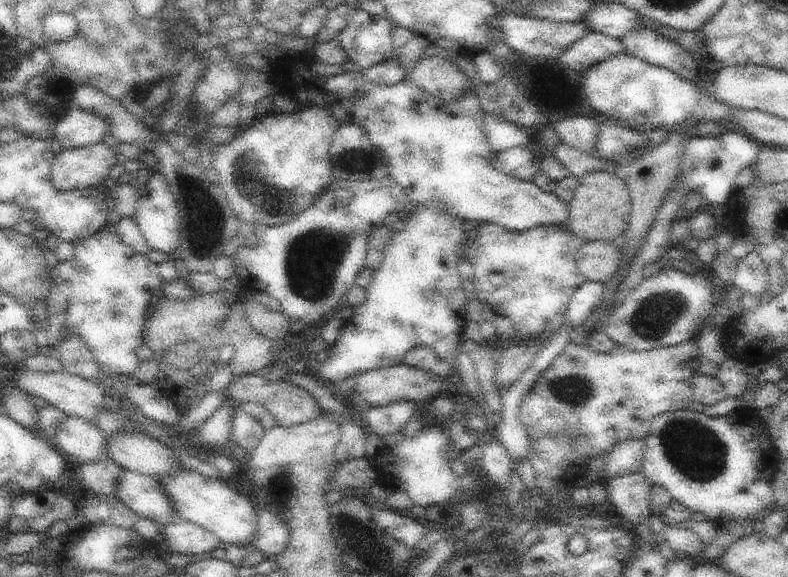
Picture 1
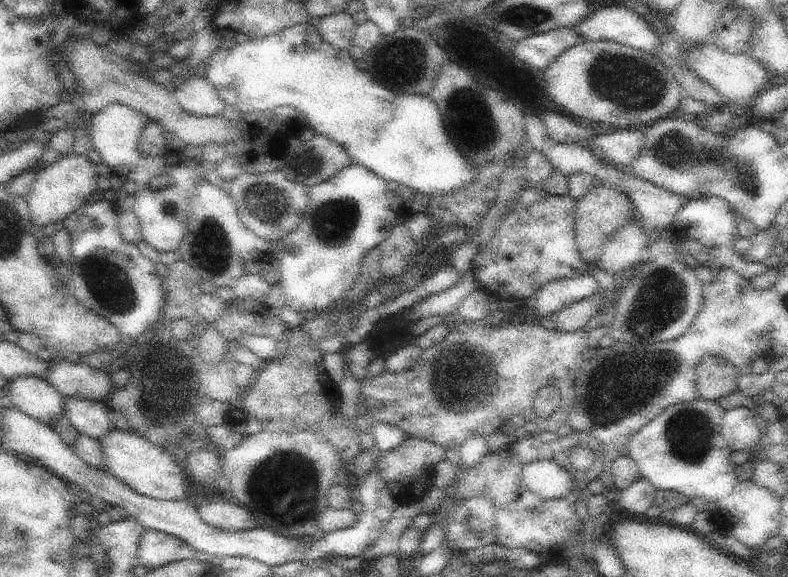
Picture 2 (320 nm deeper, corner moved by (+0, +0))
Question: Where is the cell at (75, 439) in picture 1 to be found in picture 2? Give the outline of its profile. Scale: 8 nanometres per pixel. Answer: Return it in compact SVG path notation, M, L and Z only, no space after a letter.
M24 375L9 380L6 396L22 412L47 425L65 416L66 399L45 378Z

